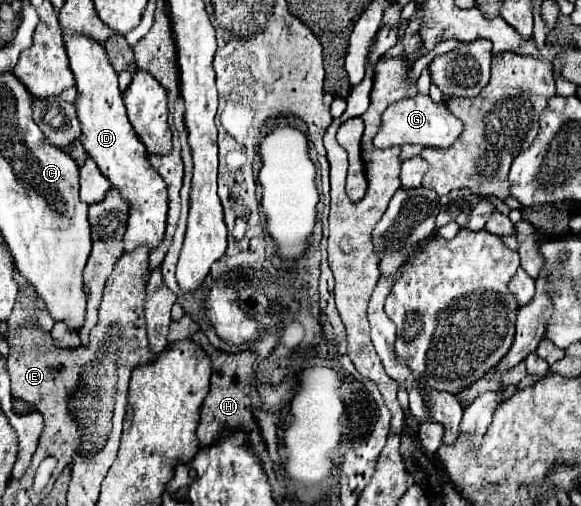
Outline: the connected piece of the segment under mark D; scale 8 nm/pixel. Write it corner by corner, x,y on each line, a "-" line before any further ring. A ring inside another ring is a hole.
63,31
65,49
69,57
69,67
75,75
77,87
77,115
81,121
81,143
87,153
95,159
103,175
111,181
111,185
129,201
129,223
123,237
125,251
133,251
139,245
147,245
155,249
163,241
165,219
167,219
167,189
165,181
151,167
145,145
135,135
123,105
123,97
117,85
117,73
105,53
95,39
83,33

